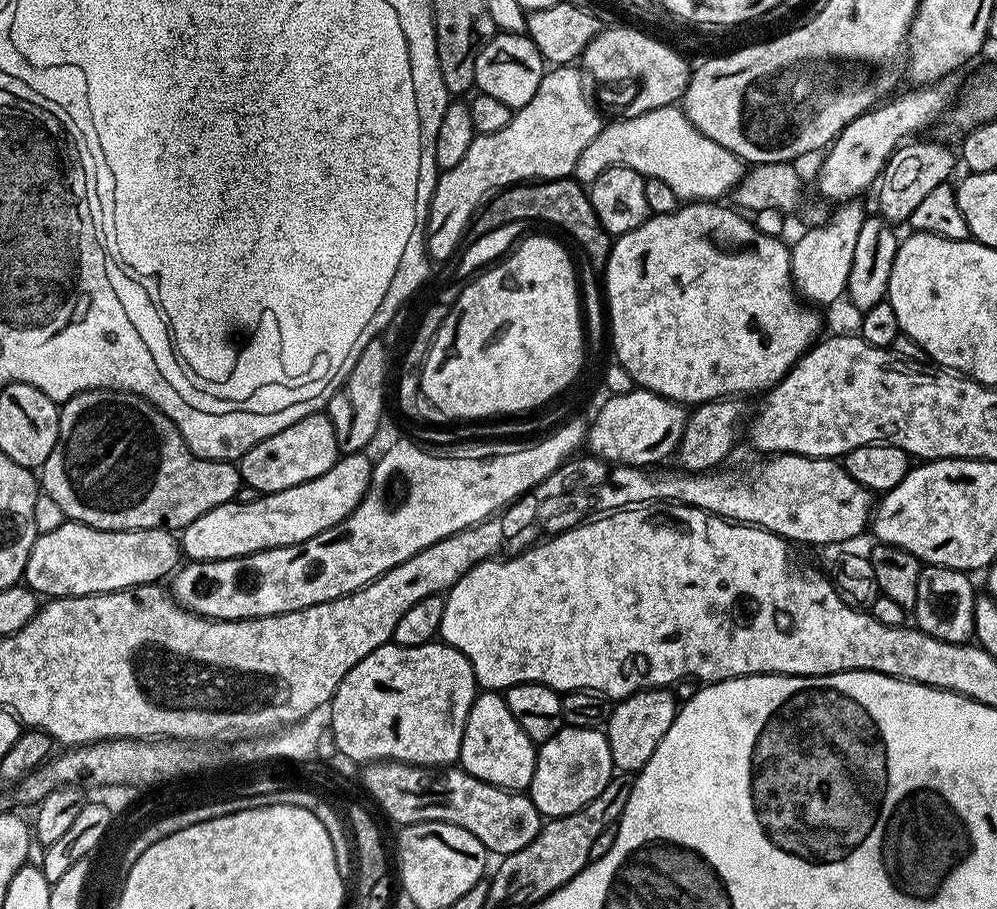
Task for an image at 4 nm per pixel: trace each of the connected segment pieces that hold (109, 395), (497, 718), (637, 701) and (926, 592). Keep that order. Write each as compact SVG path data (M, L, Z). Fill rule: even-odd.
M95 388L89 392L79 392L77 396L71 396L69 400L63 401L59 405L59 409L58 442L54 446L54 450L50 450L50 458L46 458L43 468L39 469L38 480L42 485L43 495L54 498L54 502L58 502L58 506L62 506L65 517L69 521L107 532L125 532L143 528L182 530L187 524L194 522L194 518L202 518L202 514L206 514L218 506L233 503L236 491L242 487L240 470L235 463L227 460L207 460L201 456L195 456L190 450L190 446L182 438L182 434L176 429L176 423L166 414L159 412L149 400L138 394L114 392L110 388Z
M484 690L477 695L462 734L459 767L495 787L524 790L532 783L538 748L532 739L518 726L508 703L496 690Z
M643 688L632 696L623 697L613 707L606 725L613 769L624 774L636 774L650 762L658 742L670 730L678 711L678 701L668 688Z
M937 564L921 567L918 578L918 598L914 609L915 627L930 634L930 638L938 638L942 642L966 644L973 639L974 602L976 592L972 590L973 577L956 568L947 568Z

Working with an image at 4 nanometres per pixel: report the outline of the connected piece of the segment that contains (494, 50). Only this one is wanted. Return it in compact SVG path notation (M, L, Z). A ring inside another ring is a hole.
M497 31L478 54L474 66L475 87L490 98L498 98L513 110L526 106L538 90L546 71L546 61L526 34Z

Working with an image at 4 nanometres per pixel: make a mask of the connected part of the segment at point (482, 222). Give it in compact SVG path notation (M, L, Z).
M575 178L521 182L500 189L473 216L466 236L469 241L473 241L482 238L482 234L490 234L490 230L498 230L498 226L510 226L510 222L531 220L545 220L546 223L561 228L566 235L573 236L577 246L584 251L590 267L597 270L608 267L614 237L602 226L585 185Z

